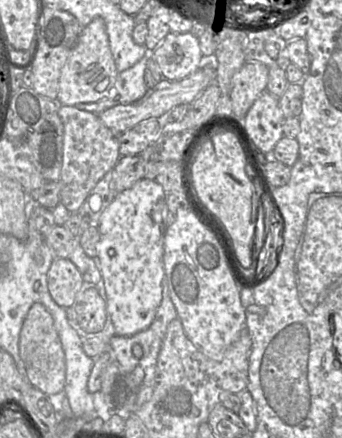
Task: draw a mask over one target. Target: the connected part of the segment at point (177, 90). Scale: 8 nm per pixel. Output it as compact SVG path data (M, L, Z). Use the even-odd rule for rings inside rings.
M204 57L204 65L186 78L181 80L163 79L155 87L149 89L141 99L127 105L116 105L101 112L98 116L108 128L118 133L124 133L141 121L158 118L180 104L191 104L209 85L216 83L216 76L215 66L209 64L208 59Z

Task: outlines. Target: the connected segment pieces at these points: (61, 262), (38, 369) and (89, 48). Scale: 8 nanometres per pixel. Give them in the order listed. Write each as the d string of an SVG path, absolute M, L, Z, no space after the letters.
M54 258L47 273L48 290L53 300L67 309L74 303L83 284L82 276L68 258Z
M34 303L25 317L19 336L19 355L23 363L23 373L32 385L47 395L64 390L66 379L64 351L52 316L41 303Z
M95 18L85 26L62 67L59 92L56 99L61 105L75 106L106 98L118 77L118 70L110 49L109 37L103 18Z

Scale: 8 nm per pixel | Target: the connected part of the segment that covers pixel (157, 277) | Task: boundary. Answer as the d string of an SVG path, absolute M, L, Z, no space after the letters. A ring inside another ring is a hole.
M142 178L131 188L116 194L110 205L100 216L96 261L106 293L107 312L112 320L115 335L132 336L146 330L153 322L162 300L164 236L170 223L170 213L166 206L165 192L155 180Z

